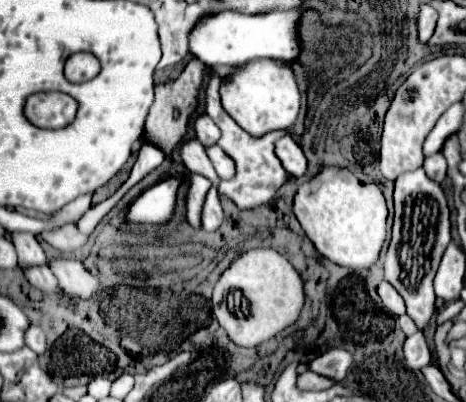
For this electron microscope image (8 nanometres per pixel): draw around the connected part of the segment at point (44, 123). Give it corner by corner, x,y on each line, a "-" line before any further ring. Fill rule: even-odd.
39,92
31,94
25,102
23,114
31,124
39,128
65,128
75,118
77,104
63,92

